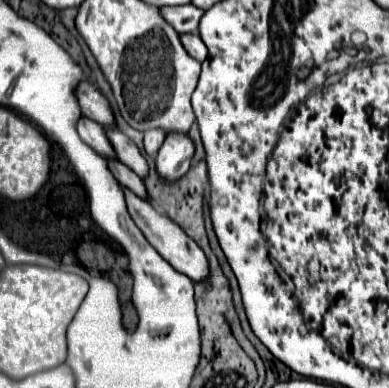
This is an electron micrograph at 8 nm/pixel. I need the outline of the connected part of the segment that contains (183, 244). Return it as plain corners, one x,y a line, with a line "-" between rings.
122,186
122,190
124,190
126,206
128,206
128,212
130,212
134,224
136,224
136,226
142,230
142,234
150,240
150,244
156,248
156,252
158,252
164,260
168,260
178,272
186,274
190,280
194,280
194,282
204,280
204,278
208,276
208,260
206,260
204,252
192,242
192,238
186,236
184,230
182,230
174,220
170,220
168,216
160,214
148,200
136,196
130,188
124,188
124,186

